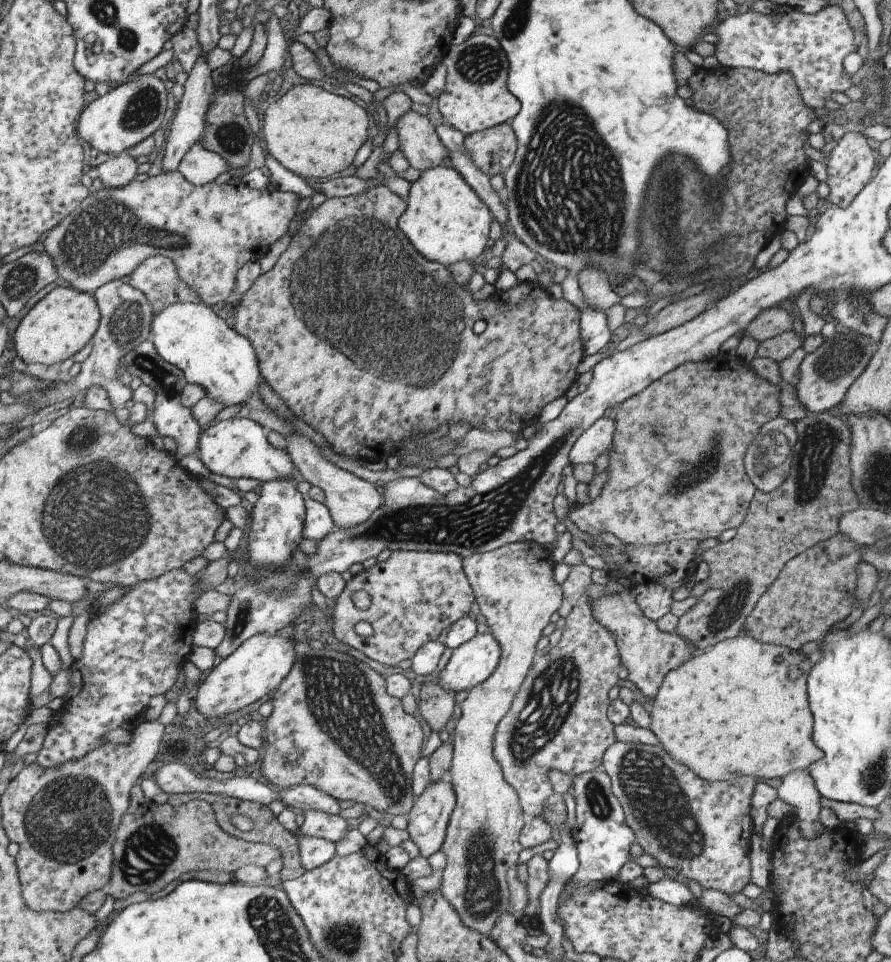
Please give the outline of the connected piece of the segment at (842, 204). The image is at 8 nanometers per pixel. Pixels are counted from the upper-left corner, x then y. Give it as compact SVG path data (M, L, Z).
M860 132L846 133L840 142L827 152L827 185L830 187L831 193L827 200L840 208L848 208L851 202L860 194L860 191L872 180L872 172L874 170L874 154L872 149L866 144L865 137Z

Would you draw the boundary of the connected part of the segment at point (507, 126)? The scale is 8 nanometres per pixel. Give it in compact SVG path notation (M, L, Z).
M509 121L465 137L473 163L490 178L504 174L514 160L517 138Z

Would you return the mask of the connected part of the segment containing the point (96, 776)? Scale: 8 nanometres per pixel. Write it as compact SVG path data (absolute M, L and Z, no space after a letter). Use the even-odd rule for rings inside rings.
M146 719L134 730L130 731L130 733L132 733L130 742L126 742L126 744L106 742L93 751L87 752L87 755L77 758L75 761L66 761L65 763L56 765L53 769L43 767L41 764L34 763L33 761L27 761L22 770L18 772L16 778L10 781L8 788L4 794L1 795L3 827L9 838L9 842L16 842L19 846L19 852L15 856L15 861L17 864L19 880L21 882L22 898L32 910L54 911L59 913L74 910L76 907L79 908L79 902L87 894L101 889L102 886L111 879L115 834L117 828L120 826L121 818L126 814L126 810L128 810L130 790L132 790L132 786L136 785L138 778L146 772L148 764L160 754L160 742L162 742L162 736L164 736L164 727L165 725L159 719Z

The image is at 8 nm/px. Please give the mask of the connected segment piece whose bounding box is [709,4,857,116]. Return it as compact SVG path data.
M836 4L824 6L813 14L802 13L790 6L785 6L784 12L774 11L770 15L749 10L742 15L729 15L722 22L718 22L716 27L712 24L709 32L718 36L718 40L715 42L715 56L720 66L733 69L752 69L766 73L788 71L796 81L805 105L813 108L818 116L826 114L829 110L824 108L824 102L826 99L831 99L831 92L845 92L853 86L852 77L849 78L844 71L850 68L847 56L857 49L856 34L851 29L843 10Z

